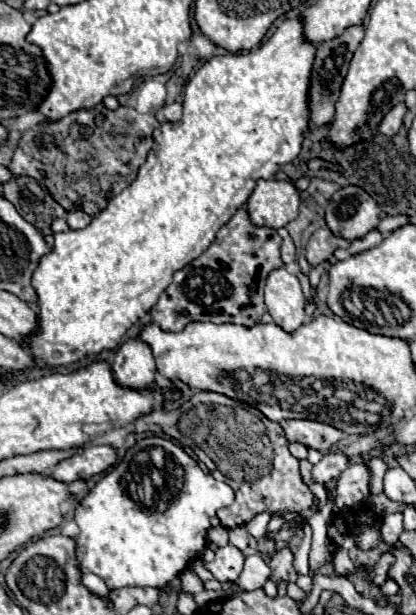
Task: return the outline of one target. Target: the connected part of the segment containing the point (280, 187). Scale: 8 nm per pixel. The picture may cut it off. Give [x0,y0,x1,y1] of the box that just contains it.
[247,180,301,228]

